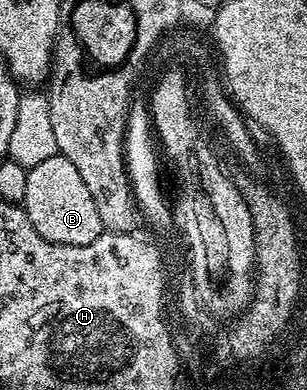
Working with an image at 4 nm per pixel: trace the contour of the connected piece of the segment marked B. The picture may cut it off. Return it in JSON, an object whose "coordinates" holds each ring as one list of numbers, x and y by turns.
{"coordinates":[[59,154,28,169,26,198,22,207,34,230,55,244,86,246,105,231,102,219,98,218,94,198,90,198,90,190,86,182,82,182,82,174,78,174,72,163]]}

